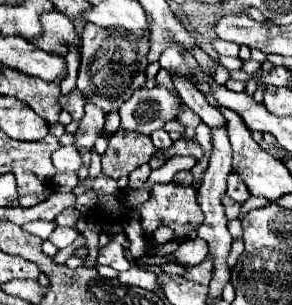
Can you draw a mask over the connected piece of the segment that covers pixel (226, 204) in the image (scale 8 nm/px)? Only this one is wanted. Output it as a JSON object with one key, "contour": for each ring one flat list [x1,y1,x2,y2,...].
{"contour":[[223,195,221,203,223,203,223,209,225,209,225,217,227,217,227,221,236,219,237,215,239,215,239,209,241,209,241,205,239,205,239,203,235,203,233,199,229,199,227,195]]}

